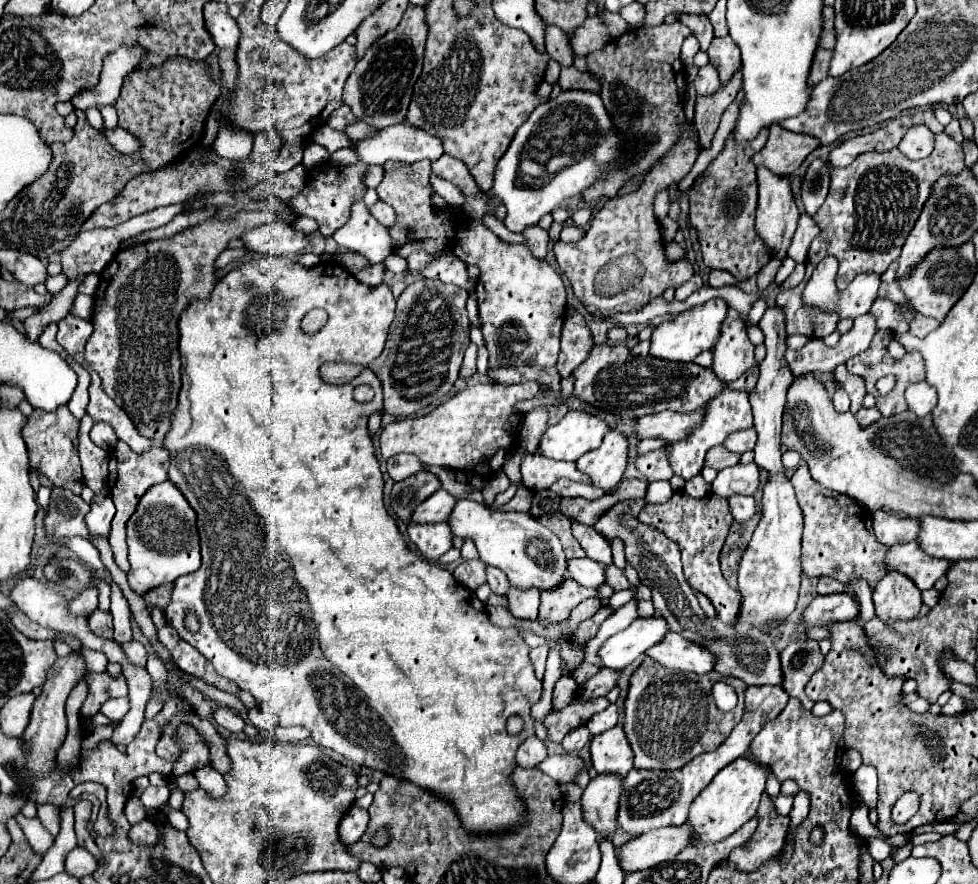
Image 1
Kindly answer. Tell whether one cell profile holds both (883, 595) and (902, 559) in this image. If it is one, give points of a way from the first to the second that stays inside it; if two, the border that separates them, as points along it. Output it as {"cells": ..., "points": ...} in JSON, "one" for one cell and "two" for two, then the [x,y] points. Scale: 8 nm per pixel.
{"cells":"two","points":[[886,572],[895,572],[907,576],[915,584],[915,587],[918,587],[921,591]]}

